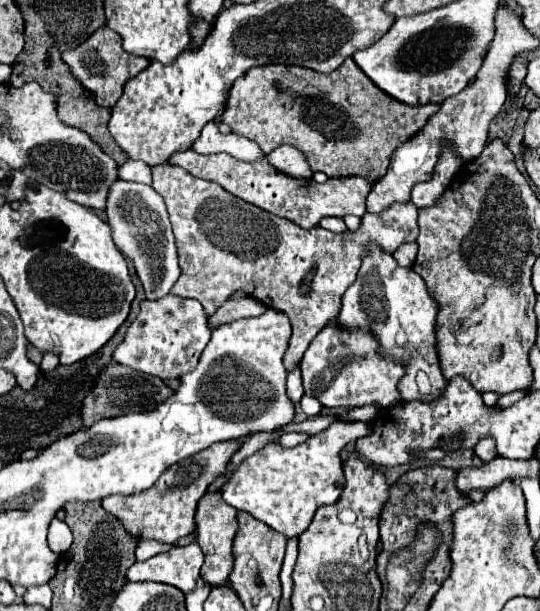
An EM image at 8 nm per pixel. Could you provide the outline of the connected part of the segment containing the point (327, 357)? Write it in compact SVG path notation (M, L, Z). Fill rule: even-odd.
M328 325L310 343L302 359L304 393L316 397L324 407L344 405L368 405L378 401L382 407L390 407L400 401L396 383L402 377L402 367L380 359L376 353L376 341L368 331L342 331L338 325Z

